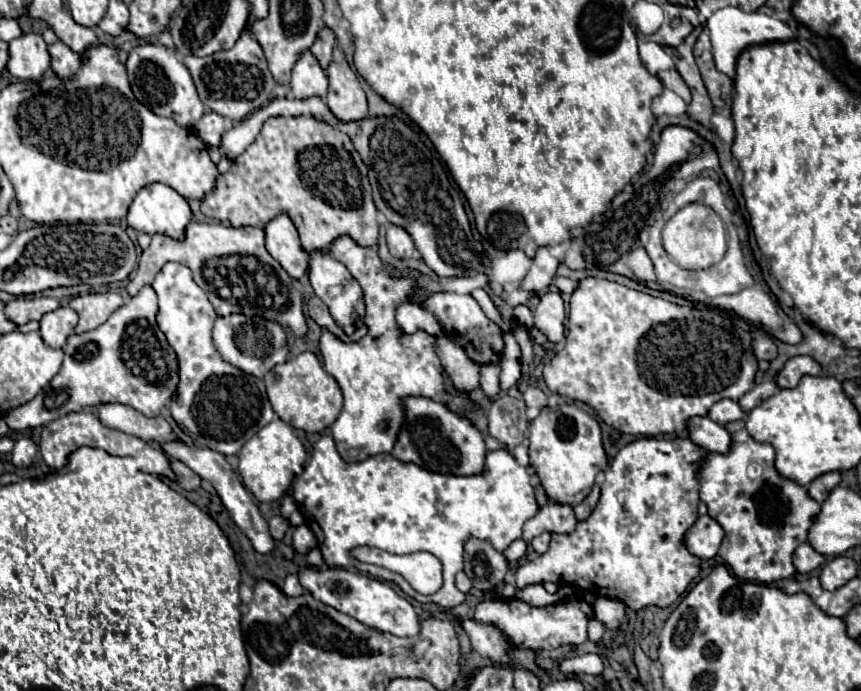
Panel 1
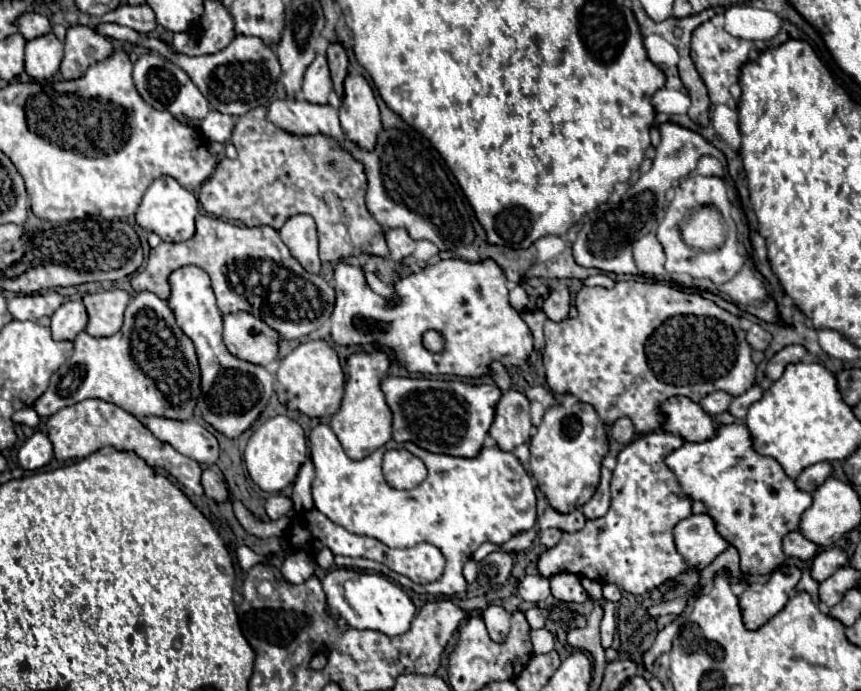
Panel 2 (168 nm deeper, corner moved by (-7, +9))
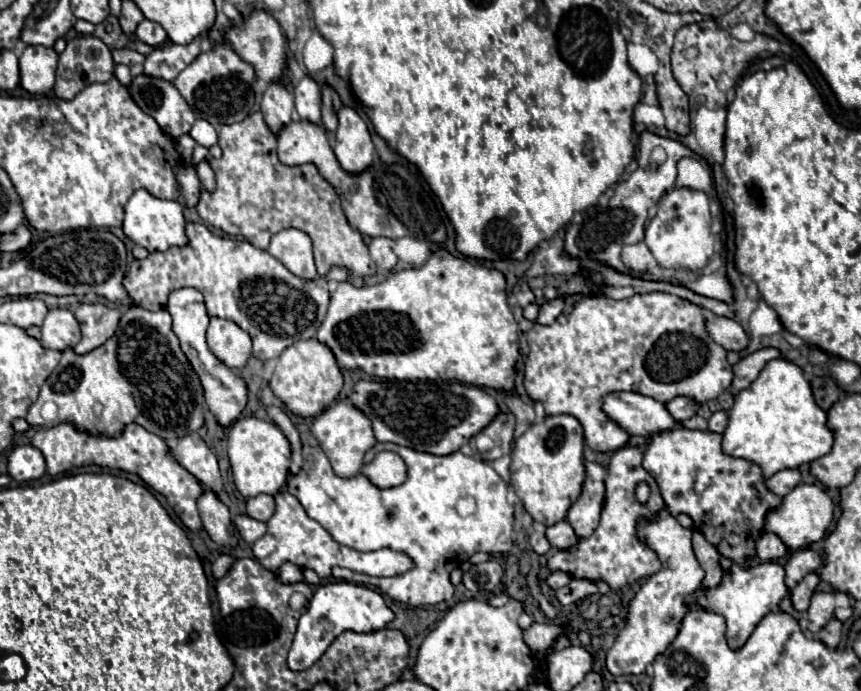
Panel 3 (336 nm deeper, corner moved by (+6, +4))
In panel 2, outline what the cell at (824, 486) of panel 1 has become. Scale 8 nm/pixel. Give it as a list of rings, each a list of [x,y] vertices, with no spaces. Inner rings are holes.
[[[817,462],[813,466],[807,466],[797,478],[795,484],[803,492],[813,492],[817,486],[821,486],[831,476],[831,464],[829,462]]]

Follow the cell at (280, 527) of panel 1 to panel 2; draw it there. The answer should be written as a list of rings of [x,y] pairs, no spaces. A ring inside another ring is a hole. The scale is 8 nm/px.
[[[277,494],[265,502],[265,510],[271,520],[279,520],[281,516],[287,516],[293,510],[293,502],[291,502],[291,498]]]

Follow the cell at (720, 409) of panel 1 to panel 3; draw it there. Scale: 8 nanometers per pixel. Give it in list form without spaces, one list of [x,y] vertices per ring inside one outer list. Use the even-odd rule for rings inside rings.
[[[676,397],[676,399],[672,399],[666,407],[668,407],[668,411],[672,413],[672,417],[674,417],[678,423],[682,423],[682,421],[686,421],[686,419],[690,419],[690,417],[694,417],[694,415],[698,413],[700,403],[694,401],[692,397]]]

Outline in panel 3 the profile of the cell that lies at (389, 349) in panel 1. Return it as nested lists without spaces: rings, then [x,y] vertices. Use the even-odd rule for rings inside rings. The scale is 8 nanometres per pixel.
[[[340,399],[334,405],[330,405],[324,413],[320,413],[310,427],[310,433],[316,437],[316,441],[328,455],[334,473],[340,477],[354,477],[362,473],[364,453],[376,443],[372,433],[372,423],[364,413],[360,413],[360,409],[356,409],[350,403],[350,399]]]

